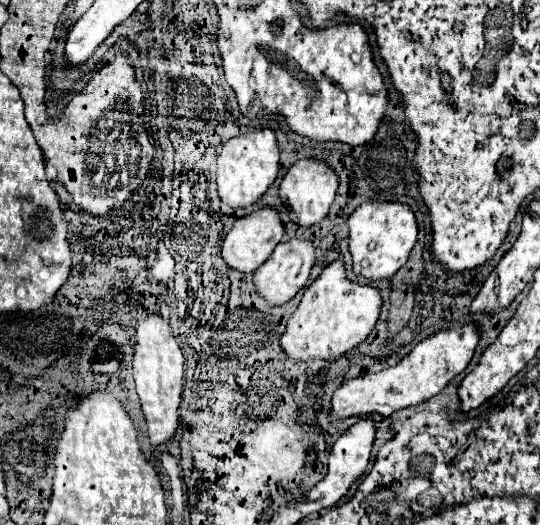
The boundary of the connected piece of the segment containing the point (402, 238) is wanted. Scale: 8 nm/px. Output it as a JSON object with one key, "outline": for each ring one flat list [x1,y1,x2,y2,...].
{"outline":[[362,203,348,219,348,251,352,255,352,271,368,281,392,279,392,275,406,263,418,237,414,213,402,203]]}

